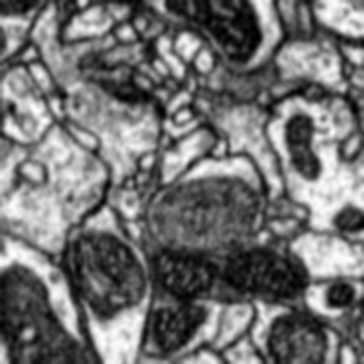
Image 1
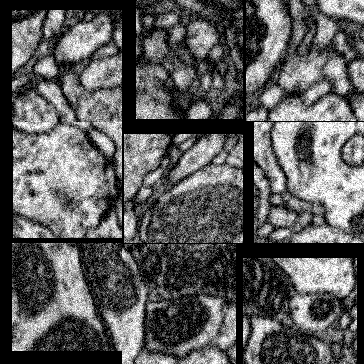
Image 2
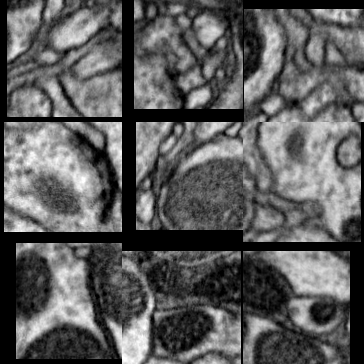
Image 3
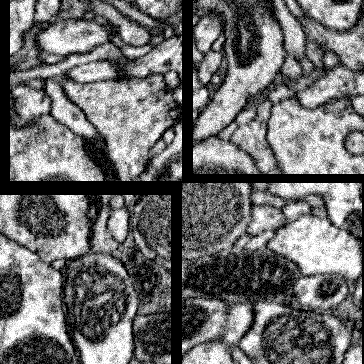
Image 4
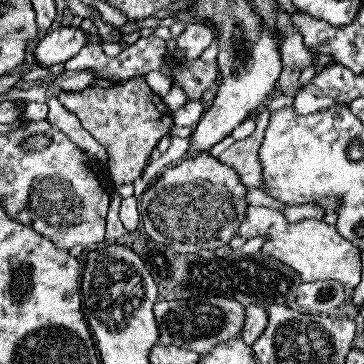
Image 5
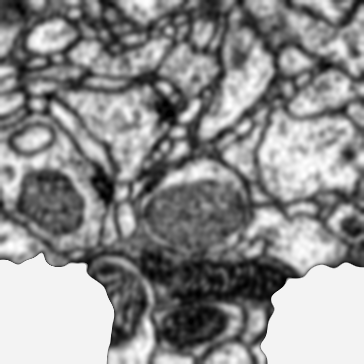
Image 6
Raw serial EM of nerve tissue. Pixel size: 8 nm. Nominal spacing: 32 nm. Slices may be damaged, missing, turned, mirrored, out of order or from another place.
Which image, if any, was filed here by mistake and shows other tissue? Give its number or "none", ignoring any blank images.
none

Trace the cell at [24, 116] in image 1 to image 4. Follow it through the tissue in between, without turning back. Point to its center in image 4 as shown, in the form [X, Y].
[29, 103]

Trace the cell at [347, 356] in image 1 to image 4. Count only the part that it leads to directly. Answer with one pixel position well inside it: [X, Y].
[355, 361]

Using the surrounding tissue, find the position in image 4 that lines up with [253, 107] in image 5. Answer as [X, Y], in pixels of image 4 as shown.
[256, 94]

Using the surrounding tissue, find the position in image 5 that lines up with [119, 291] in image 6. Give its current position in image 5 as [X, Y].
[121, 285]

